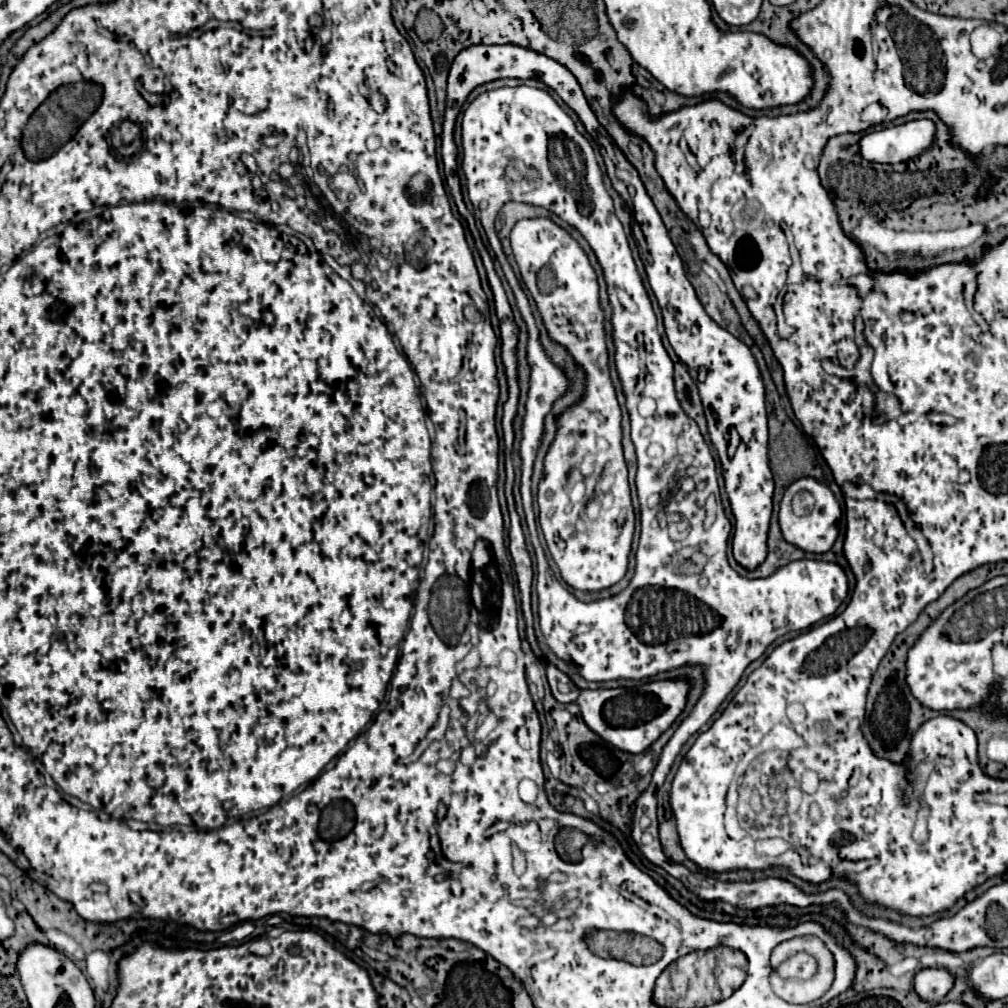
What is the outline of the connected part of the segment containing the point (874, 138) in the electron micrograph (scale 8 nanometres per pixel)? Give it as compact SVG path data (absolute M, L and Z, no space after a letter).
M928 119L910 121L898 127L888 127L860 141L860 155L874 163L902 163L918 157L932 145L934 123Z

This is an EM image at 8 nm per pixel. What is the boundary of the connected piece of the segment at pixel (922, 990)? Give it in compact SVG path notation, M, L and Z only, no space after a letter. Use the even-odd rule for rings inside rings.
M922 969L914 979L914 989L924 1001L942 1001L952 985L954 975L946 969Z

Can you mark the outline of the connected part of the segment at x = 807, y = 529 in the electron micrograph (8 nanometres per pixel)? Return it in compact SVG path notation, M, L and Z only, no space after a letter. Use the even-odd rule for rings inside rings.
M802 477L802 479L794 481L786 489L786 493L784 493L782 501L780 501L780 531L782 531L782 535L784 535L784 539L788 543L800 547L802 551L808 551L808 553L826 553L834 545L834 541L838 537L838 519L840 519L840 515L842 515L842 511L840 511L838 501L834 499L832 491L824 483L820 483L820 481L812 479L812 477ZM798 491L810 491L816 497L814 509L808 515L804 515L804 517L796 517L792 513L792 497Z

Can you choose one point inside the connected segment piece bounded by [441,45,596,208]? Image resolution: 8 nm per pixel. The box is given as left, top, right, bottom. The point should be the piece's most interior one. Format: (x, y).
(477, 65)

